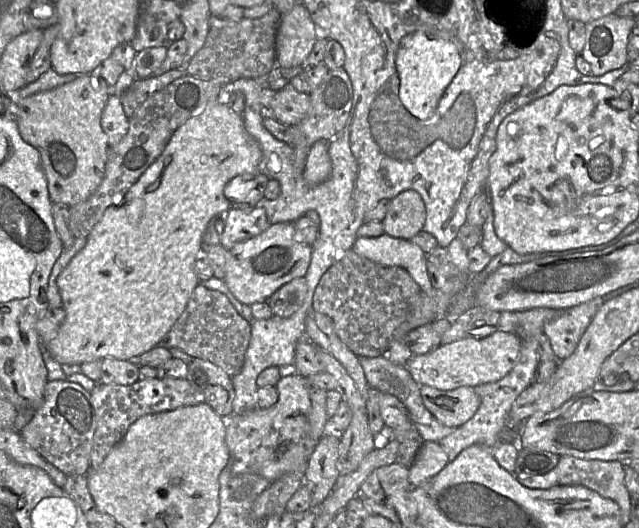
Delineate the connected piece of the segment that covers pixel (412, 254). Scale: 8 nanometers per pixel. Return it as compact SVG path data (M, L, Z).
M387 234L379 237L359 237L352 250L361 257L384 266L404 268L421 291L431 291L426 253L410 240L394 238Z

